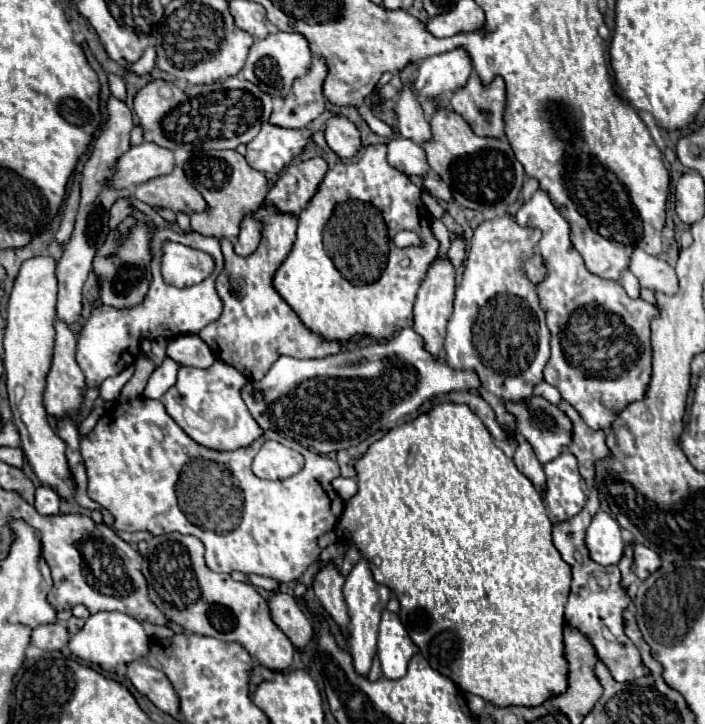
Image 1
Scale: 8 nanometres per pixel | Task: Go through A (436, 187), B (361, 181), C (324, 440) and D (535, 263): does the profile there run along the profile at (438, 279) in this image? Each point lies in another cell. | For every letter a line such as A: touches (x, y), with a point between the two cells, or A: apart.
A: apart
B: touches (417, 292)
C: touches (424, 345)
D: apart

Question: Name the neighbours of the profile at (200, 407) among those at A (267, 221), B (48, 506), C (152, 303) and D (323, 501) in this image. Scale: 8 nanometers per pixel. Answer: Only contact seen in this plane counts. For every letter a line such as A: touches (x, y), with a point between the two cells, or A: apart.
A: touches (233, 367)
B: apart
C: apart
D: touches (196, 441)

